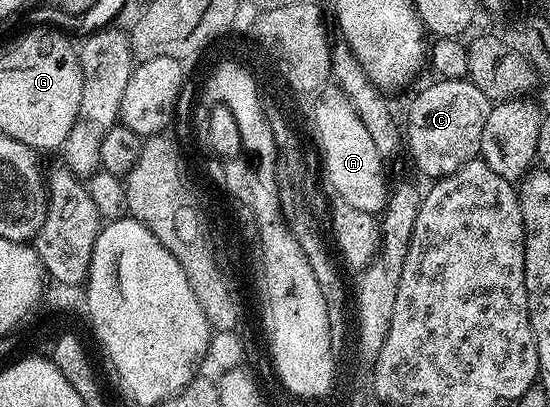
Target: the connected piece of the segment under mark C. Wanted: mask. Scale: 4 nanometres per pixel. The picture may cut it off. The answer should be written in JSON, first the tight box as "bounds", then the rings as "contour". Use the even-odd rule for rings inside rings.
{"bounds":[407,78,491,178],"contour":[[[466,78],[463,80],[432,81],[413,100],[409,108],[409,134],[407,130],[407,148],[409,146],[417,168],[428,178],[450,176],[467,162],[478,159],[483,138],[483,126],[491,101],[479,86]]]}

